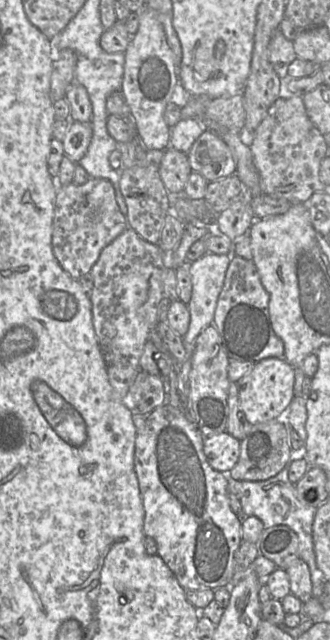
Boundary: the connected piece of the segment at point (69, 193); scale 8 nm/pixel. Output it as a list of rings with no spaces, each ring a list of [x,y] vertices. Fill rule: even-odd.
[[[91,178],[83,185],[57,185],[52,250],[62,269],[72,278],[78,280],[90,273],[101,251],[127,228],[109,180]]]

